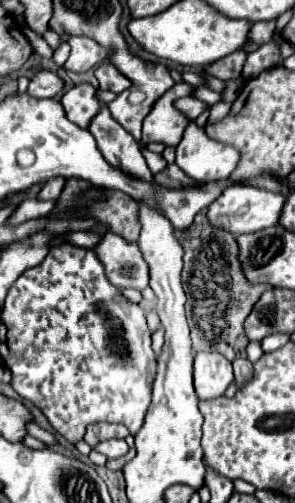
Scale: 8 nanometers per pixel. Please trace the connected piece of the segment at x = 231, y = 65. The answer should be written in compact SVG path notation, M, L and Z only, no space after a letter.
M236 51L236 53L230 53L230 57L222 57L222 61L214 61L214 65L206 65L204 69L222 81L238 79L238 77L242 77L244 59L246 59L246 53Z

